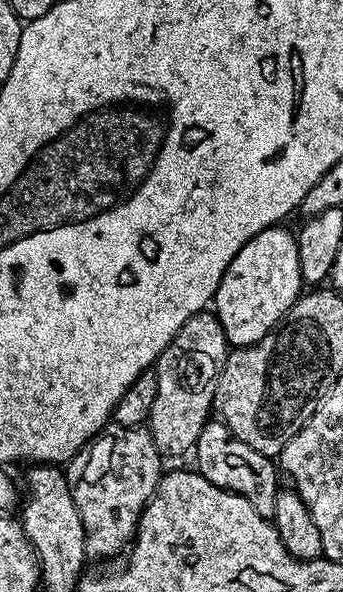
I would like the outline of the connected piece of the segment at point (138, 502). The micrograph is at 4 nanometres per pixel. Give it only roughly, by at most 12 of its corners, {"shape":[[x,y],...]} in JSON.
{"shape":[[146,427],[103,431],[64,472],[87,558],[129,550],[164,458]]}

